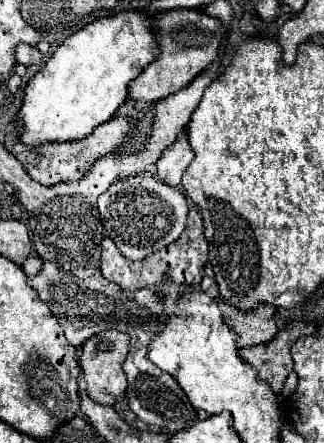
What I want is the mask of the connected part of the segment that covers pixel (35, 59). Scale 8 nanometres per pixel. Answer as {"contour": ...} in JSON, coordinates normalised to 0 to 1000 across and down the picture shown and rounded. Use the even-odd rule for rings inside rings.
{"contour":[[[62,99],[49,108],[49,135],[56,144],[74,144],[80,153],[99,153],[99,149],[117,149],[130,140],[130,122],[117,108],[99,108],[86,99]]]}

